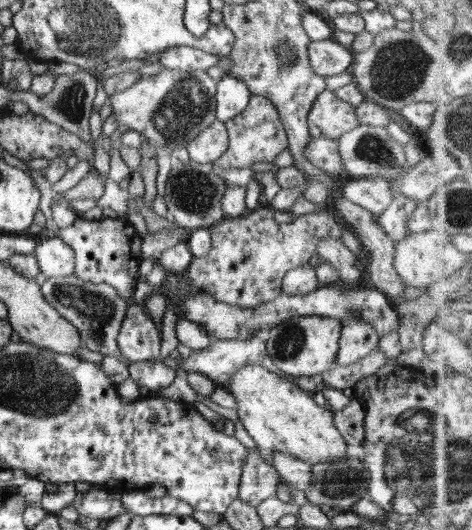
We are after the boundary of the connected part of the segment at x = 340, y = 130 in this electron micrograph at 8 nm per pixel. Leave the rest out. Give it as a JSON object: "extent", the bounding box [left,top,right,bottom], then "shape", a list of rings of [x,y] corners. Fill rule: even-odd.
{"extent":[306,89,361,140],"shape":[[[324,89],[316,97],[306,118],[311,137],[326,137],[332,140],[338,140],[340,135],[356,129],[361,124],[356,117],[356,107],[328,89]]]}

